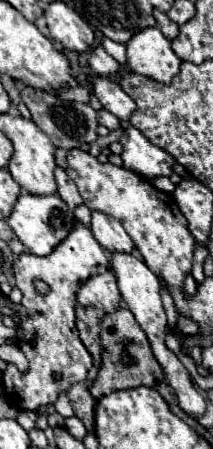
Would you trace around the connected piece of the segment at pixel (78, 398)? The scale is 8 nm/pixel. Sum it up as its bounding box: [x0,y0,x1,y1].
[67,379,95,431]

